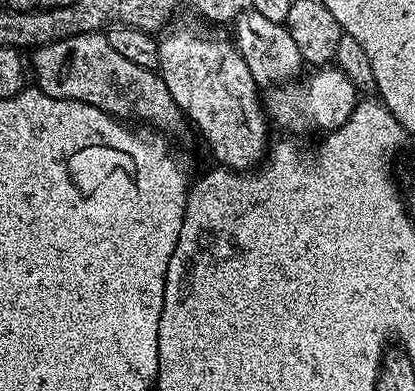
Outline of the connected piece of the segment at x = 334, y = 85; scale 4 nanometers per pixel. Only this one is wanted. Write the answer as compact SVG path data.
M319 68L305 78L298 83L299 88L280 84L266 91L265 109L268 119L274 125L276 122L283 130L301 130L307 126L311 130L330 132L345 124L345 120L349 120L355 110L357 101L353 80L349 80L349 76L337 68Z

